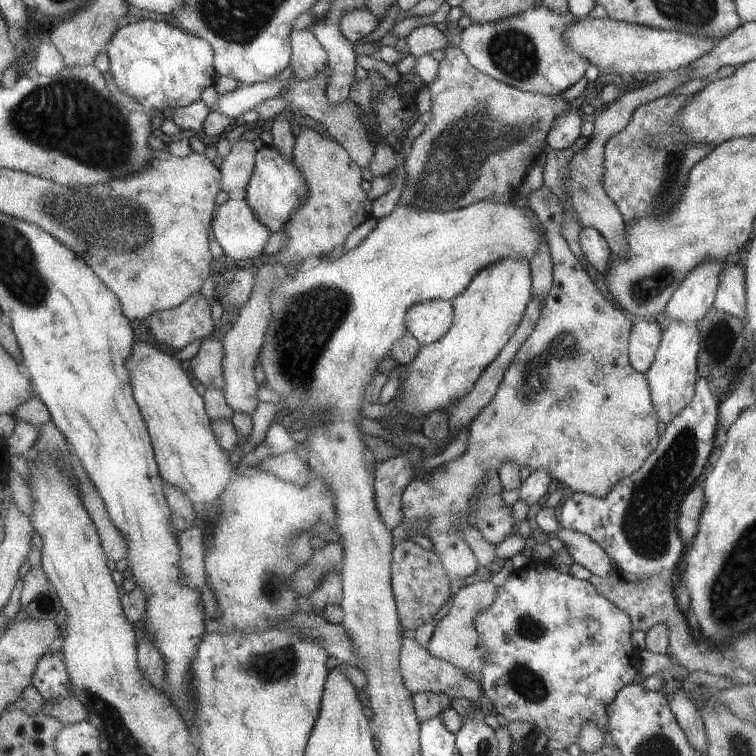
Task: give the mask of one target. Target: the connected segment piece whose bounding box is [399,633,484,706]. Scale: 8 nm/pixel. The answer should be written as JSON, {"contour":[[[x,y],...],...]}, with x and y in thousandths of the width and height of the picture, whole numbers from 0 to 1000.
{"contour":[[[540,837],[533,844],[533,854],[530,854],[530,894],[536,899],[536,905],[541,915],[552,918],[554,915],[578,915],[578,918],[594,918],[599,926],[604,923],[615,923],[620,926],[626,934],[634,934],[638,929],[636,918],[640,917],[638,911],[638,902],[623,899],[620,892],[604,881],[599,881],[597,876],[575,870],[570,862],[554,853],[546,844],[545,837]]]}

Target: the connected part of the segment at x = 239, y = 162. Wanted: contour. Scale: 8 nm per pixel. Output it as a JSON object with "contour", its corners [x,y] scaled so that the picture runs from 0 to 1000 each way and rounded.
{"contour":[[[313,183],[304,202],[295,209],[291,225],[295,233],[294,251],[308,257],[311,251],[325,251],[339,221],[341,198],[333,187]]]}

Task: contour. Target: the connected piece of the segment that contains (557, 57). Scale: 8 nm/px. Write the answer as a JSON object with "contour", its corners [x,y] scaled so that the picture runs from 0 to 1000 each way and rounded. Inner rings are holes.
{"contour":[[[708,3],[694,16],[687,16],[681,21],[668,24],[668,26],[657,26],[657,29],[644,32],[623,30],[611,41],[608,65],[615,69],[628,90],[676,115],[702,124],[716,123],[721,127],[738,127],[746,119],[750,119],[753,114],[758,114],[780,87],[774,77],[769,77],[766,71],[753,66],[753,61],[750,61],[750,56],[745,50],[745,42],[750,40],[750,34],[761,32],[763,26],[765,24],[761,24],[753,15],[747,16],[747,19],[737,19],[737,16],[726,13],[726,11],[721,11],[716,3]]]}

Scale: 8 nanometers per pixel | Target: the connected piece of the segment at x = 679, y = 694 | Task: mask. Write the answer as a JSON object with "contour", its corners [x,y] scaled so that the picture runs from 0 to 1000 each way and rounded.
{"contour":[[[905,909],[881,919],[885,939],[888,939],[892,952],[903,967],[909,984],[917,988],[925,997],[935,997],[935,979],[933,979],[933,963],[923,937],[909,926],[911,921],[906,918]]]}

